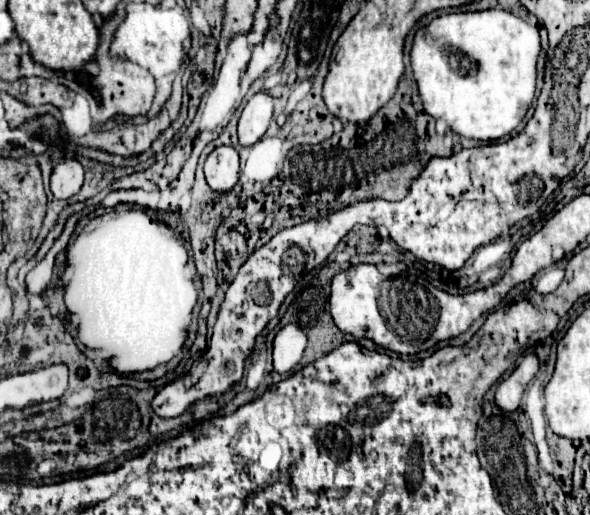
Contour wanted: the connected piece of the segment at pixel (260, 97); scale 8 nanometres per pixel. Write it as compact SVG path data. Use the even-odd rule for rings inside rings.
M258 92L248 100L248 104L244 106L242 116L238 120L240 144L250 146L266 134L266 130L272 122L272 110L274 110L274 98L266 92Z

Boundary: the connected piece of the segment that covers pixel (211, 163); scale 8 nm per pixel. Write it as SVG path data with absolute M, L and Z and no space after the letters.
M232 146L214 148L206 158L204 174L212 190L230 190L238 182L238 152Z

